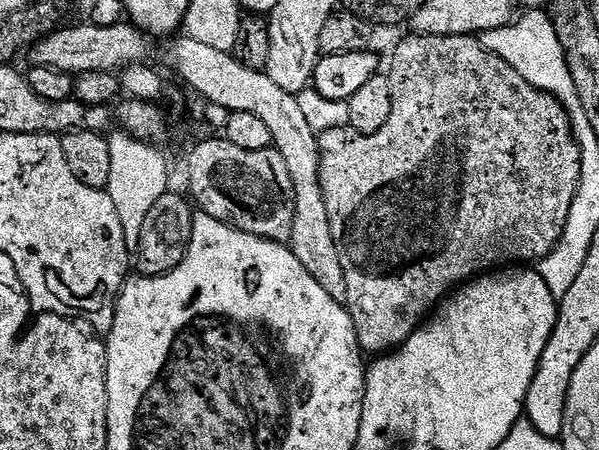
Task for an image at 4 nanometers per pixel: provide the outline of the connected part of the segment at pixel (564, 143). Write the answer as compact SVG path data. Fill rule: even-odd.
M408 35L397 45L393 53L393 66L387 70L391 83L393 106L391 119L383 131L364 137L348 127L335 127L320 134L317 150L321 153L321 191L331 219L331 235L339 251L339 263L343 263L343 275L347 279L347 295L344 304L353 317L357 342L366 354L384 355L401 345L417 326L453 292L474 277L498 267L514 263L539 263L549 256L559 243L571 215L571 203L581 182L581 148L573 135L568 112L550 93L539 91L511 67L499 55L488 53L476 36L422 37Z

